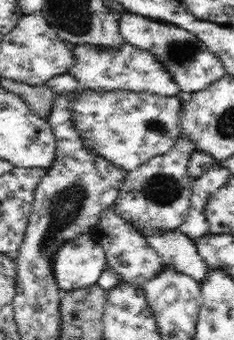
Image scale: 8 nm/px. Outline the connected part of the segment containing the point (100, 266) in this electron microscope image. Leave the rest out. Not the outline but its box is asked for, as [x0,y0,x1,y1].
[53,233,106,291]

